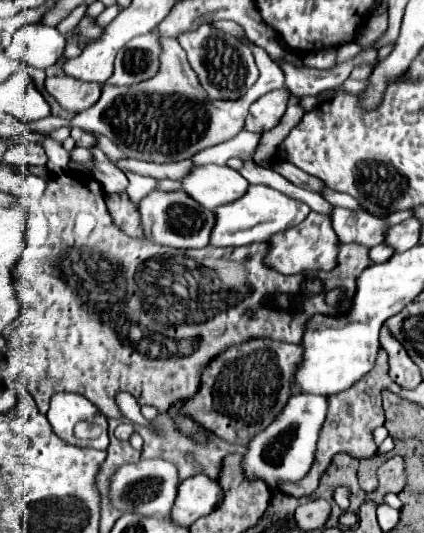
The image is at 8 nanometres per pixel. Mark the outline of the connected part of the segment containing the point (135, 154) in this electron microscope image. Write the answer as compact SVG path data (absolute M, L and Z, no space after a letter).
M216 21L214 27L220 31L234 35L234 39L246 43L256 59L256 65L260 69L260 79L256 85L246 91L244 97L236 101L212 101L208 99L206 91L200 87L198 77L194 75L184 49L176 39L160 37L162 43L162 55L160 55L160 71L154 79L130 85L130 87L112 87L104 85L102 97L98 103L82 113L78 113L72 119L72 125L96 131L112 139L118 149L132 159L138 161L152 161L152 163L170 163L170 161L182 161L194 157L198 151L218 145L222 141L232 139L238 135L244 127L244 119L248 115L248 107L264 93L274 91L282 87L282 71L280 67L268 57L268 53L262 47L256 47L252 41L248 41L244 29L234 21Z

